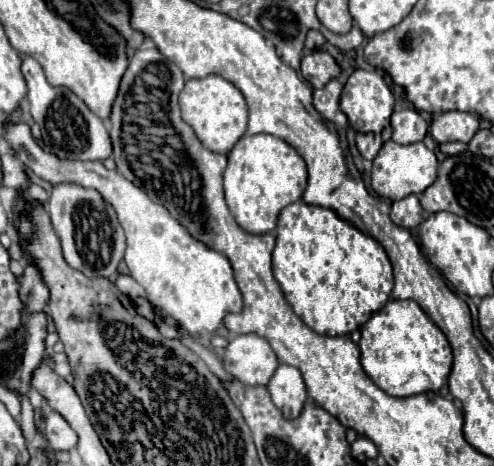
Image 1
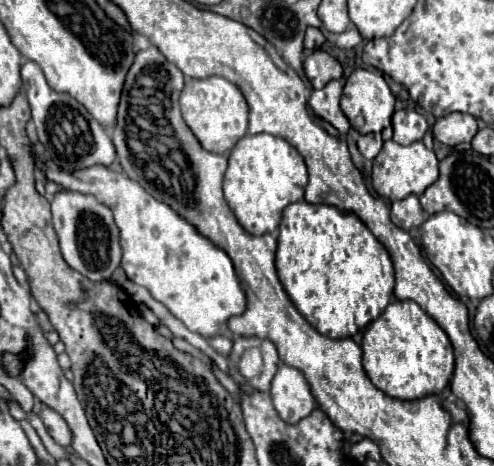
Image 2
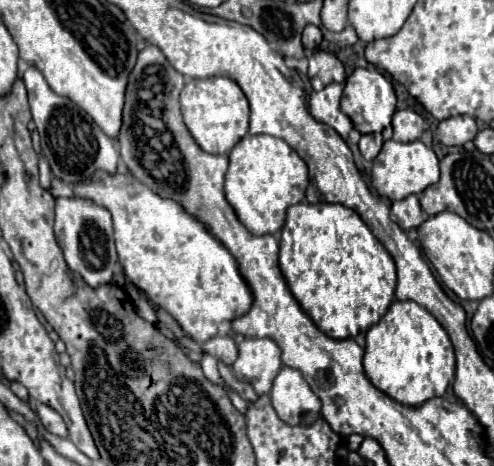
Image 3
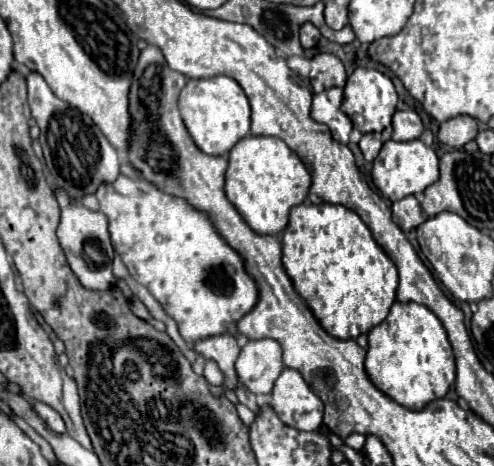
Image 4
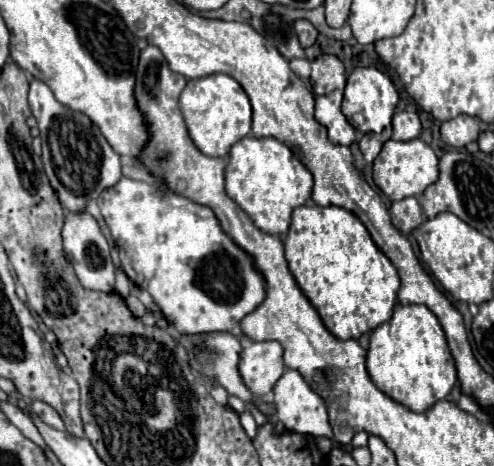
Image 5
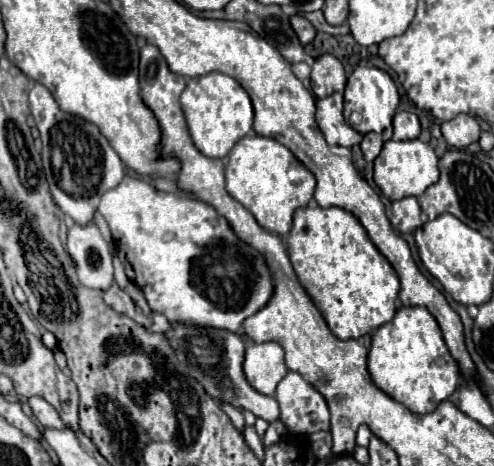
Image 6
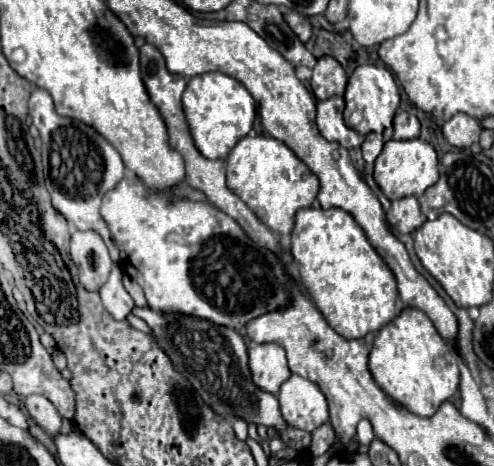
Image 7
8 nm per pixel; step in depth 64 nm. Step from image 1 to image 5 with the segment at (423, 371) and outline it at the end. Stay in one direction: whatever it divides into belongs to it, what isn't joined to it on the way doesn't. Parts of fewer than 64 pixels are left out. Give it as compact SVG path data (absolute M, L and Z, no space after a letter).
M396 304L392 320L372 332L366 368L372 382L384 394L412 412L426 412L438 400L444 400L458 382L456 364L438 318L426 306L418 304Z

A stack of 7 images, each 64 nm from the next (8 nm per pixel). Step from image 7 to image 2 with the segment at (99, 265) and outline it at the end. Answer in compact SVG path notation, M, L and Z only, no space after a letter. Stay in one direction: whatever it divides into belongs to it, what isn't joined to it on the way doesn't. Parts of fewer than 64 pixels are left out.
M58 192L52 200L52 224L60 240L60 250L70 268L80 272L92 282L110 280L112 272L120 266L120 244L118 244L118 228L112 218L112 210L94 196L78 194L78 192Z

